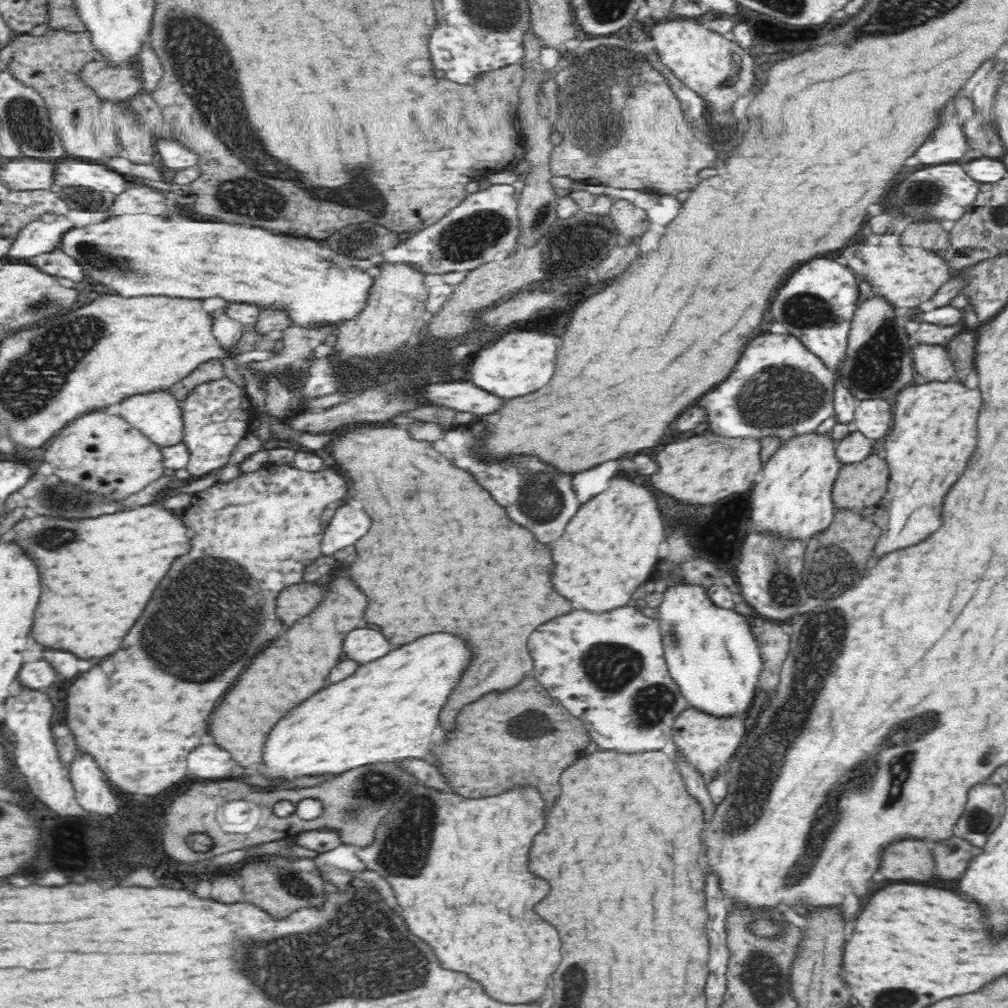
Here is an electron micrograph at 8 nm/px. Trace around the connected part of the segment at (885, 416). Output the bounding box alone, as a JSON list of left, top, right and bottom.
[853,398,892,440]

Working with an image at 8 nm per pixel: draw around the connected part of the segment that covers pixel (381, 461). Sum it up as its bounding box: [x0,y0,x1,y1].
[328,424,572,726]

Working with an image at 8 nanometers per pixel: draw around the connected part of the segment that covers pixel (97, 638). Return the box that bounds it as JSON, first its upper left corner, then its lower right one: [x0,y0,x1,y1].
[14,503,190,658]

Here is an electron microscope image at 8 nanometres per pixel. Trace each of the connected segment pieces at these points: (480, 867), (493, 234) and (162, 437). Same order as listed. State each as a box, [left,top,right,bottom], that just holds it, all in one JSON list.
[[355,784,560,1004],[384,183,518,275],[118,389,183,446]]

